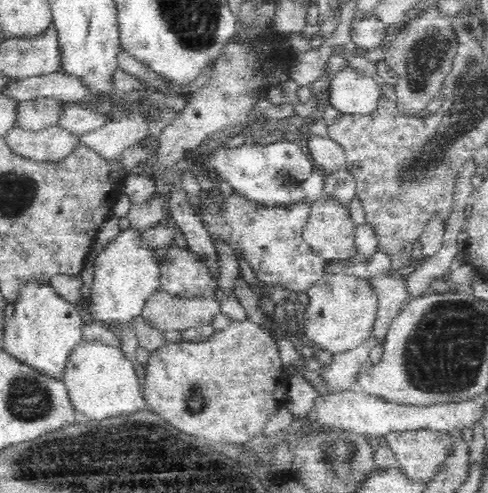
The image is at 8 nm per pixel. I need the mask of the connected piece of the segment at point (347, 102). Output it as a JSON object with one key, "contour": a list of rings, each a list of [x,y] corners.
{"contour":[[[345,67],[331,80],[330,103],[344,114],[368,115],[377,108],[381,90],[380,80],[365,77],[358,70]]]}

